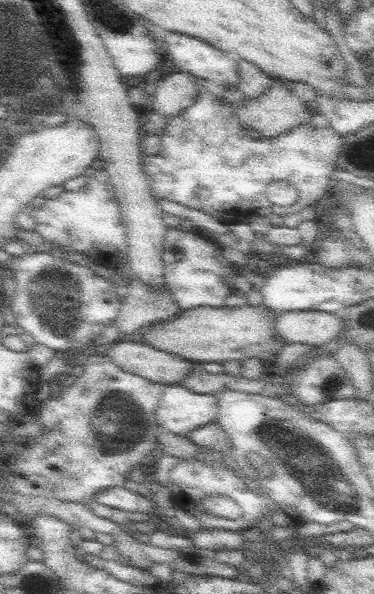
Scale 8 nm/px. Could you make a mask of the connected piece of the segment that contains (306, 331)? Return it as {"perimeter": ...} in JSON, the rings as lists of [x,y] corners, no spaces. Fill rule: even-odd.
{"perimeter":[[[291,311],[276,317],[276,329],[287,344],[327,344],[338,338],[344,322],[338,313]]]}

